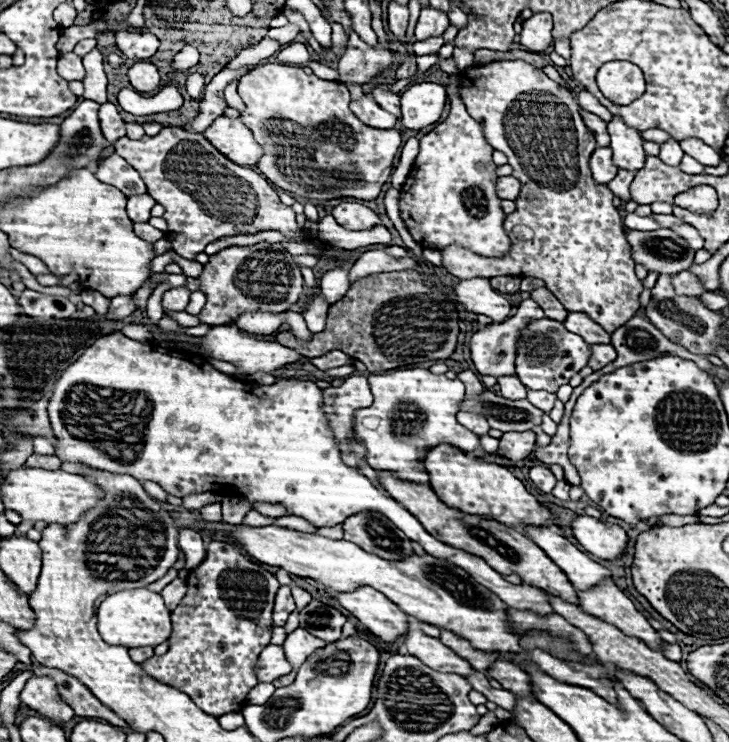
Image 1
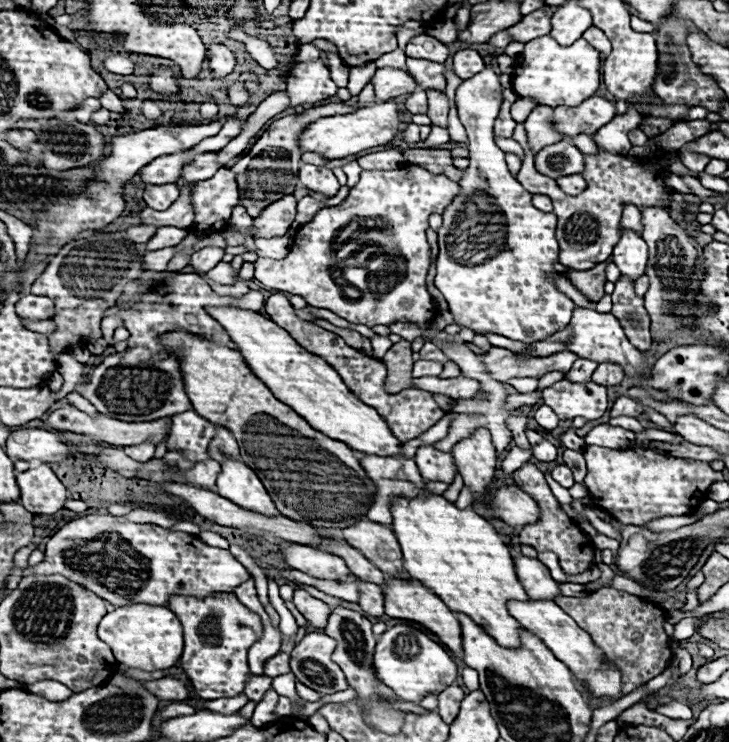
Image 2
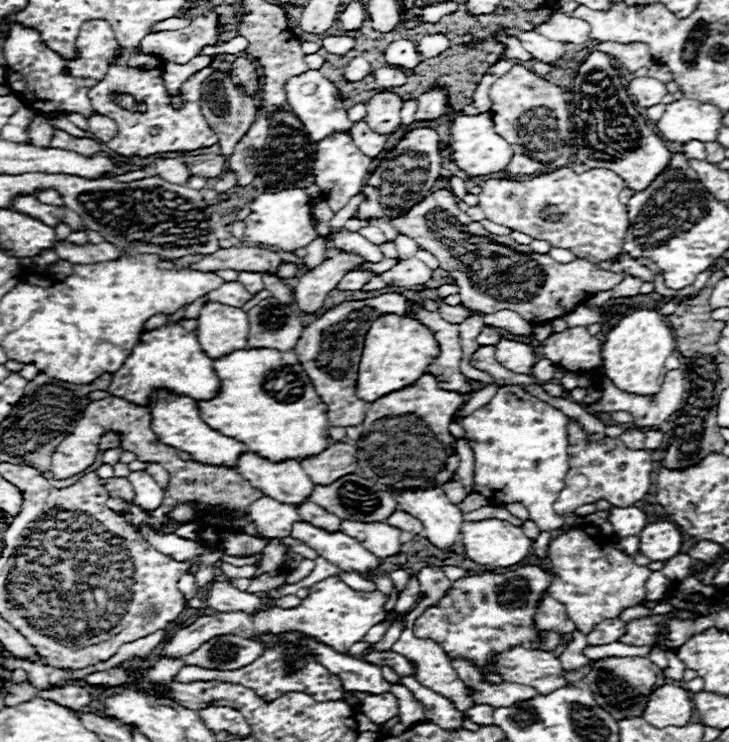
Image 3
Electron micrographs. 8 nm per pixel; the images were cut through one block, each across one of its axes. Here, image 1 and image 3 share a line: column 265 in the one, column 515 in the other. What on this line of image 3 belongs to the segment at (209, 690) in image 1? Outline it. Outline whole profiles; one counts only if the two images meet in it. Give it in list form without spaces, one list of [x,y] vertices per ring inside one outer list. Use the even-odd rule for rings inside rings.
[[[538,564],[518,566],[504,574],[484,572],[458,578],[436,606],[414,620],[414,634],[438,642],[450,656],[468,660],[476,668],[490,664],[498,650],[510,650],[510,646],[534,646],[538,650],[542,630],[536,628],[534,616],[552,578],[554,574]]]

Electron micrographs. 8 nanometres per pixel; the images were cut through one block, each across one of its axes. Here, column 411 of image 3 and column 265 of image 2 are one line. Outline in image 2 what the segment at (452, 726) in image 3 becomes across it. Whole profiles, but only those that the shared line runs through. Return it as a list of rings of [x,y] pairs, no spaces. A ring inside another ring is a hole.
[[[250,674],[246,684],[244,684],[244,694],[252,700],[252,702],[260,702],[264,692],[270,688],[272,678],[268,676],[258,676],[258,674]]]

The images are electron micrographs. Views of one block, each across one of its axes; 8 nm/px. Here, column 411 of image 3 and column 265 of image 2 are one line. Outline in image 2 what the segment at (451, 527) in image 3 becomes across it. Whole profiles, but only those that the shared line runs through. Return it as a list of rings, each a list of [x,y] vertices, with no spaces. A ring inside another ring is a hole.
[[[224,458],[220,462],[220,474],[216,482],[216,492],[230,502],[236,502],[244,510],[254,510],[260,514],[276,516],[278,510],[262,486],[254,470],[250,470],[242,460]]]

